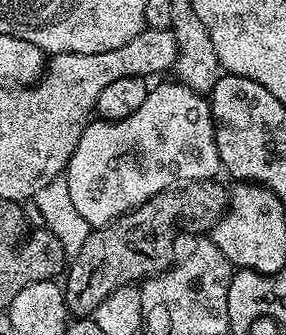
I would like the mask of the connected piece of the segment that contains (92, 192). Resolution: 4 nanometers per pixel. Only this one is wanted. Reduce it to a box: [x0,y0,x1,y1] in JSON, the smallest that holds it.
[65,82,221,229]

